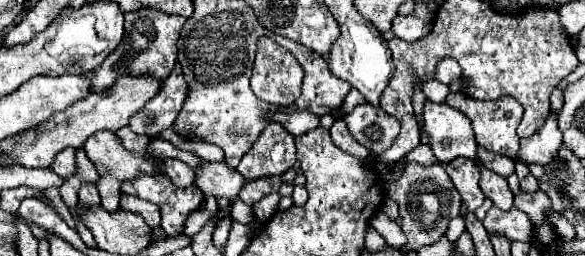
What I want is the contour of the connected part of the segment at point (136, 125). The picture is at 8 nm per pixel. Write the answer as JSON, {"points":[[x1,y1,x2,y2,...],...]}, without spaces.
{"points":[[176,64,174,72,164,80,162,92,158,92,158,96,154,96,154,100,150,100,146,108,142,108,142,112,136,112,130,118,128,126,138,134,160,134,164,128,172,126,186,100,188,88,190,86,186,84,184,70,180,64]]}

